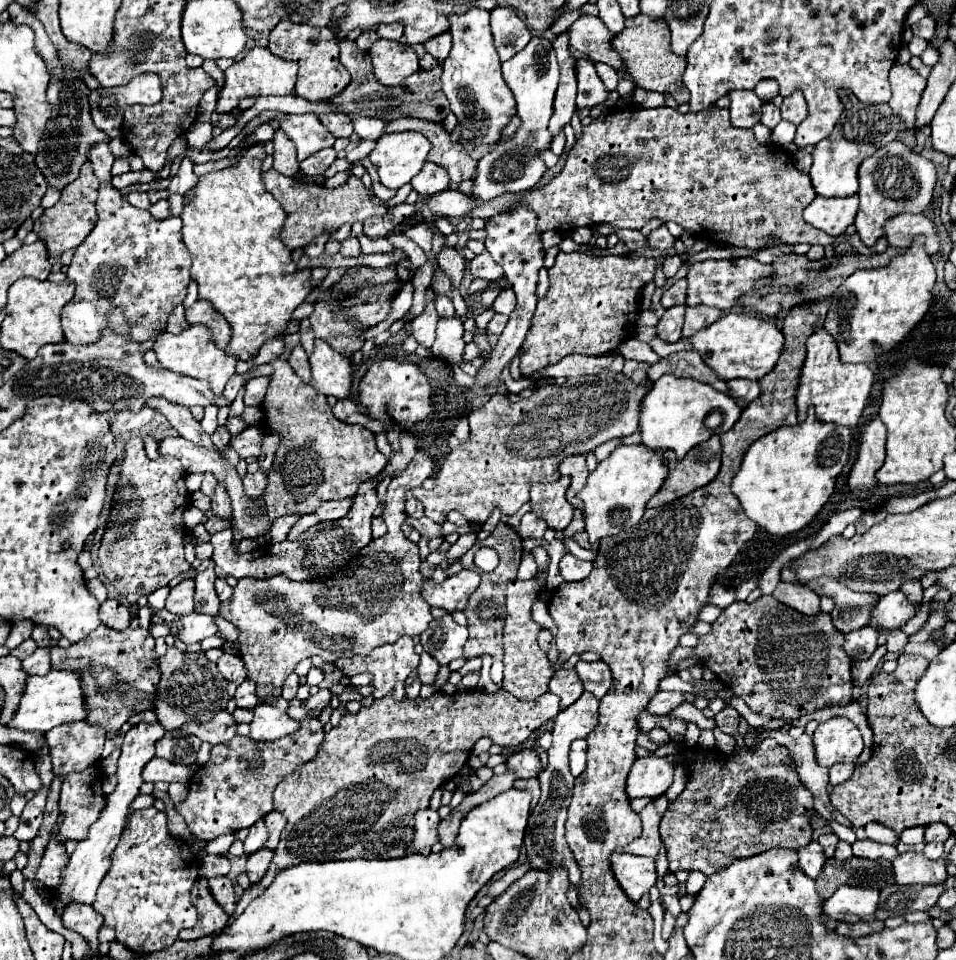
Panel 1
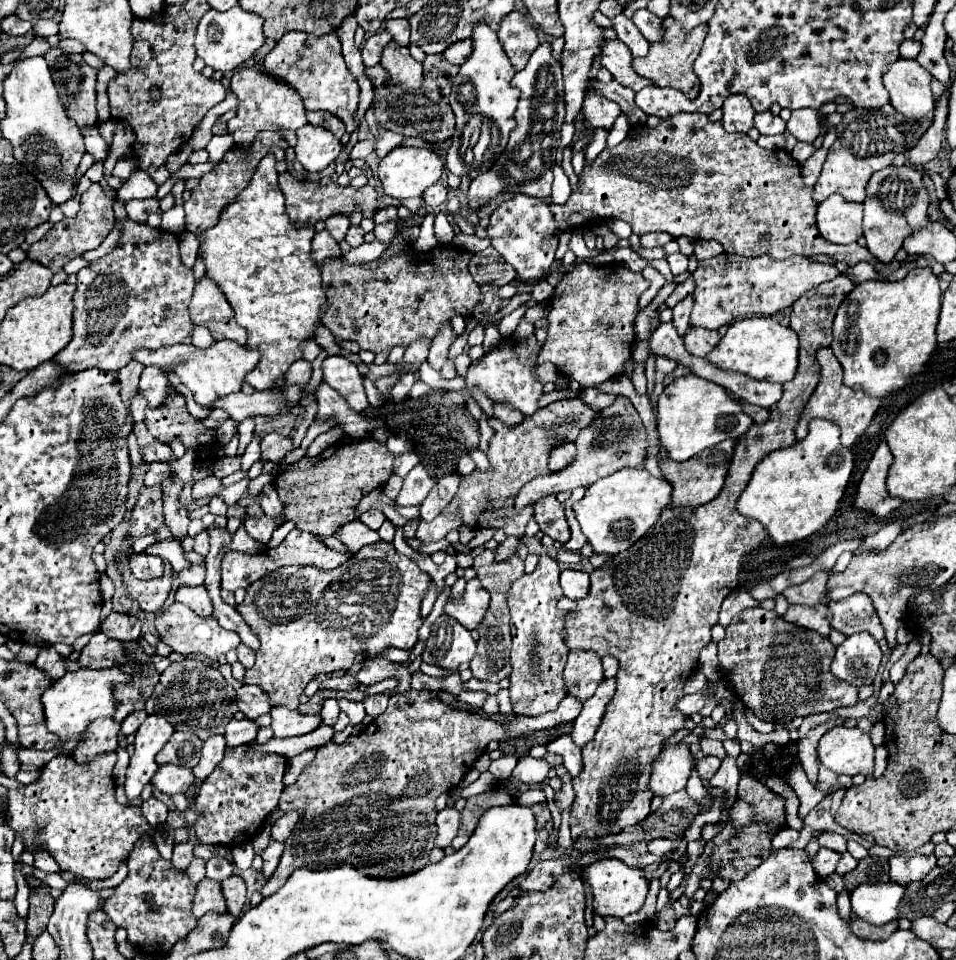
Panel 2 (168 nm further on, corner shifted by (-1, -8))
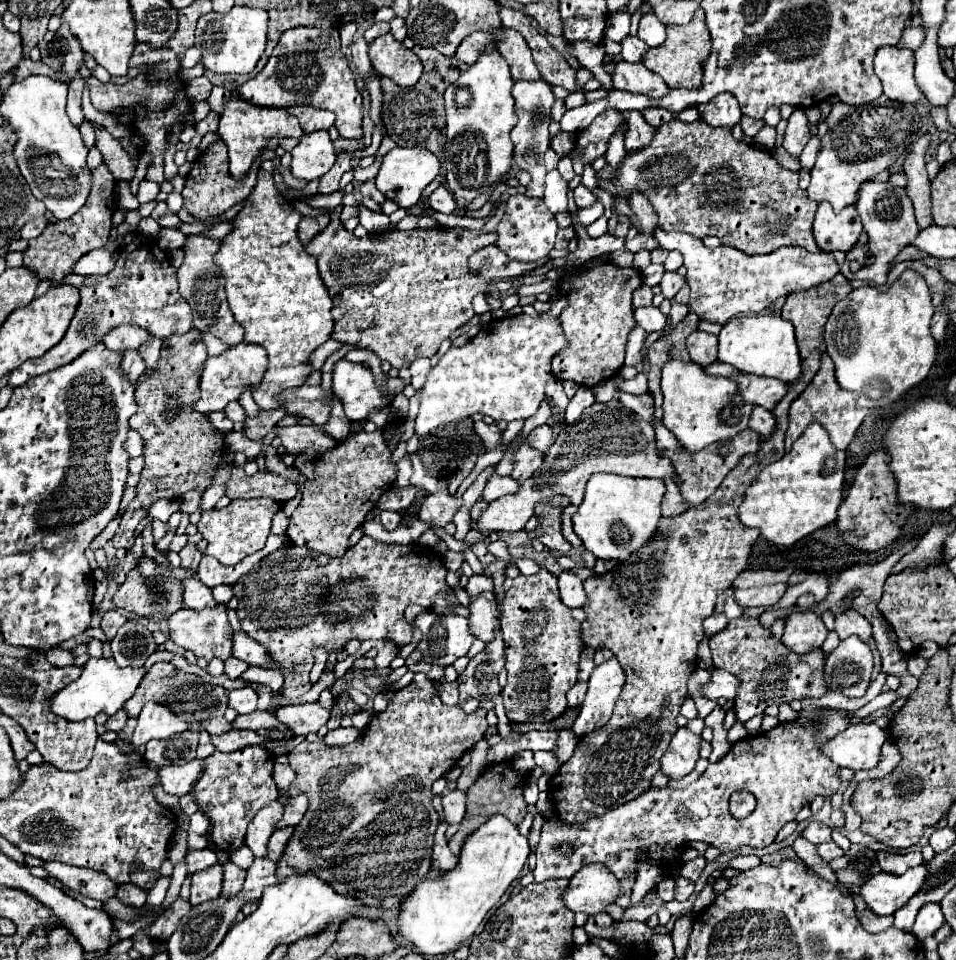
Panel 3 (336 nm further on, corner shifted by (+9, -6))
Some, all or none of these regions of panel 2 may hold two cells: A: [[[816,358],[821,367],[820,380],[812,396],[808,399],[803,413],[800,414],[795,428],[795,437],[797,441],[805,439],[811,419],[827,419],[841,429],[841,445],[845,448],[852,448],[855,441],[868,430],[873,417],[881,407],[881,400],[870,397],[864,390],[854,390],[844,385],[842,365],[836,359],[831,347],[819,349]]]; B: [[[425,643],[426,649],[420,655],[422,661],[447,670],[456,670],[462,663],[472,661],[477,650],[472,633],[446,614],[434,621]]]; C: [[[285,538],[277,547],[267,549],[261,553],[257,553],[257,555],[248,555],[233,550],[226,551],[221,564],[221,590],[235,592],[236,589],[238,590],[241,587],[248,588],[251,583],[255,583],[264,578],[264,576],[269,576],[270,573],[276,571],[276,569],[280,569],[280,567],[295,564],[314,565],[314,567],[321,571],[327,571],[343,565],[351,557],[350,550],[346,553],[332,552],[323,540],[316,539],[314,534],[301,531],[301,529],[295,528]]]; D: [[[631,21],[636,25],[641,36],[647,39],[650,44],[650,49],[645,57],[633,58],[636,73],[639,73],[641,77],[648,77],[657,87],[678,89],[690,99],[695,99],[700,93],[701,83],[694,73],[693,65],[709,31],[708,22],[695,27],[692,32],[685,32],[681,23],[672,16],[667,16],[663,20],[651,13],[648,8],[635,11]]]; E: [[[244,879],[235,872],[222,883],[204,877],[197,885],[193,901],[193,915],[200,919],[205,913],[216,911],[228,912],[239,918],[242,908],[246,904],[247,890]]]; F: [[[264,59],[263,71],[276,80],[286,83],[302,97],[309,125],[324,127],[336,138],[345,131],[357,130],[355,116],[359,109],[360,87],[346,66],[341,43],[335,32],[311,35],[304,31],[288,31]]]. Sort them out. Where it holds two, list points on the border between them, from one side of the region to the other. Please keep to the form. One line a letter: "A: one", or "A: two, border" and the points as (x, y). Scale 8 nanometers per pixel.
A: one
B: one
C: one
D: two, border (663, 20), (663, 39), (650, 44)
E: two, border (221, 883), (220, 888), (227, 911)
F: two, border (307, 111), (327, 110), (332, 112), (344, 123), (346, 130)

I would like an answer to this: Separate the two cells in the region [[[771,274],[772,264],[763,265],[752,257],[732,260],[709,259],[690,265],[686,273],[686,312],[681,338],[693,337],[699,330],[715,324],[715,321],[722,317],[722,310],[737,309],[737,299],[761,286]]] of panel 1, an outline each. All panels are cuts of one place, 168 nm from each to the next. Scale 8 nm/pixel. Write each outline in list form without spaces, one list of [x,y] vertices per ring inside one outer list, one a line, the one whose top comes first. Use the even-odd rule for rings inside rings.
[[[752,257],[732,260],[709,259],[693,263],[686,273],[687,295],[686,306],[707,305],[718,309],[737,309],[737,299],[745,293],[761,286],[762,282],[771,276],[772,264],[763,265]]]
[[[686,306],[681,338],[693,337],[699,330],[715,324],[722,317],[722,309],[713,306]]]

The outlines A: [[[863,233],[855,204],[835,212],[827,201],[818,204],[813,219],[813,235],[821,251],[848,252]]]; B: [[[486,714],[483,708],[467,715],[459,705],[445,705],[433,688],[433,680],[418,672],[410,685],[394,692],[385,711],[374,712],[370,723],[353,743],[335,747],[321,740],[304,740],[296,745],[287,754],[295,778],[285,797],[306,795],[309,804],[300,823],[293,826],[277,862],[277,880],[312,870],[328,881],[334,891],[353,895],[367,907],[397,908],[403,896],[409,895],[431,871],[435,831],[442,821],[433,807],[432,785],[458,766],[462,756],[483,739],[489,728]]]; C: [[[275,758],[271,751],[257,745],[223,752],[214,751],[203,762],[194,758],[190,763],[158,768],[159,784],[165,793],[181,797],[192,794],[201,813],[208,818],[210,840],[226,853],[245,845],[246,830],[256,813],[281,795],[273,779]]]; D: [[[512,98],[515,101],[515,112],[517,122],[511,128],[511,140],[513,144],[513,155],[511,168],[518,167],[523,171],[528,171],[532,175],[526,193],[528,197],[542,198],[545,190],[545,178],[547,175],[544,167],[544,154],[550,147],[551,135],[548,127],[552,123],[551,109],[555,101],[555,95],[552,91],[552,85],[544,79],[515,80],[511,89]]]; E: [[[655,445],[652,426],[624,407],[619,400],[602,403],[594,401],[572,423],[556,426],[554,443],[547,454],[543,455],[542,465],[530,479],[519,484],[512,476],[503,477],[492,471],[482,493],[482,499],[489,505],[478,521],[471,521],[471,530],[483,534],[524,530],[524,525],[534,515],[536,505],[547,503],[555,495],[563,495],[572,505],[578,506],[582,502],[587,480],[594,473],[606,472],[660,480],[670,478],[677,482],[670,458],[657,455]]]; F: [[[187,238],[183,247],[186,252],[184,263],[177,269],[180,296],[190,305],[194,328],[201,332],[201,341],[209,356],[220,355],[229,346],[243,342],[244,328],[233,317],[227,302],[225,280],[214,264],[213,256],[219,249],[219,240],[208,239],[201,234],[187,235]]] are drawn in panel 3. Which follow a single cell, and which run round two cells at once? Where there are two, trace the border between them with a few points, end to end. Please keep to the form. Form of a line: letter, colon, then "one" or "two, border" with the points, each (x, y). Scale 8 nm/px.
A: one
B: one
C: two, border (203, 762), (199, 776), (192, 785), (191, 793)
D: one
E: two, border (519, 484), (514, 492), (501, 495), (489, 504)
F: two, border (201, 332), (211, 332), (229, 345)

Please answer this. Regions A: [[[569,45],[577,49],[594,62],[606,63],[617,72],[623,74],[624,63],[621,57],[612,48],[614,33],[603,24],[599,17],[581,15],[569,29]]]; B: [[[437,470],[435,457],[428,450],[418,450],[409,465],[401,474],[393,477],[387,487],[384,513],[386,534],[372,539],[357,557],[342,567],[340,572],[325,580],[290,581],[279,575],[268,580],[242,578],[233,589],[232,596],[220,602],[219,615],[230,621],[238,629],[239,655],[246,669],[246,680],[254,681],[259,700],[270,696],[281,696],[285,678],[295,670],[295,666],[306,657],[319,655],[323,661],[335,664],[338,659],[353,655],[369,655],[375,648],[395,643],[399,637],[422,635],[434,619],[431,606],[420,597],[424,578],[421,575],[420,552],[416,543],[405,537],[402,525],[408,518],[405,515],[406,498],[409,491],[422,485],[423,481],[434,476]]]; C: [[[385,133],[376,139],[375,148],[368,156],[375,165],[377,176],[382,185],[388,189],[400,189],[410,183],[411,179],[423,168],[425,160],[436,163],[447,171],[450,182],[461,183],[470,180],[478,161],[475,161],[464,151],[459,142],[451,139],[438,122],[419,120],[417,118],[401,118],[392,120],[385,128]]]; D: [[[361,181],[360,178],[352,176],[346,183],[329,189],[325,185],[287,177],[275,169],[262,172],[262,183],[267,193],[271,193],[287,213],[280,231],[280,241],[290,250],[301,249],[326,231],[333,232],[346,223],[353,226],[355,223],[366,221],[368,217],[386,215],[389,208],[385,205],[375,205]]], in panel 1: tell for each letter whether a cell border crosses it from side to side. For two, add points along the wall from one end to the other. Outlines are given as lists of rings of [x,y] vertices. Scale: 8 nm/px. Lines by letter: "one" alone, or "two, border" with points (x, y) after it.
A: one
B: one
C: two, border (386, 132), (403, 130), (417, 130), (421, 132), (430, 142), (427, 158)
D: one

